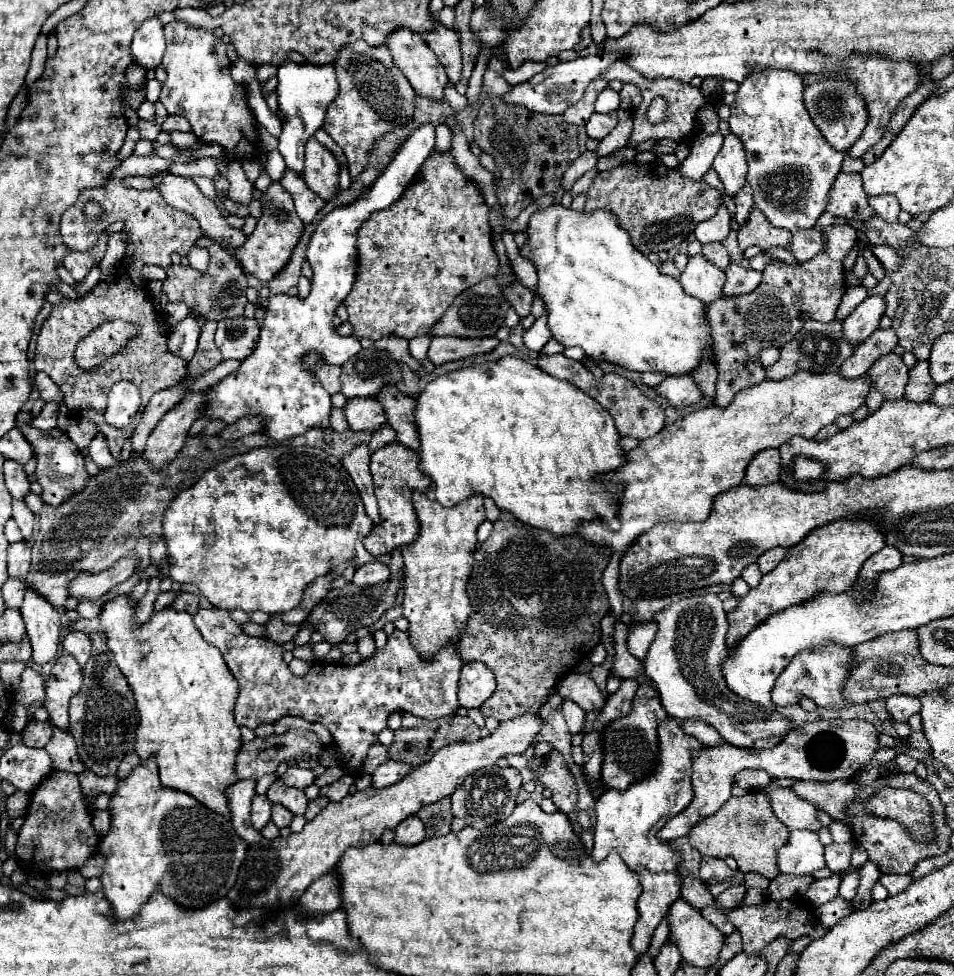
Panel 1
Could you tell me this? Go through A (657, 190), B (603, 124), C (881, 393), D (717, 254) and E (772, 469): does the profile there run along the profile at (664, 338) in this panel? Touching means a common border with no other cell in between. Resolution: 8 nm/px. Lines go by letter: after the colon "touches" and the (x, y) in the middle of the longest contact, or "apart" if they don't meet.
A: touches (620, 225)
B: apart
C: apart
D: apart
E: apart

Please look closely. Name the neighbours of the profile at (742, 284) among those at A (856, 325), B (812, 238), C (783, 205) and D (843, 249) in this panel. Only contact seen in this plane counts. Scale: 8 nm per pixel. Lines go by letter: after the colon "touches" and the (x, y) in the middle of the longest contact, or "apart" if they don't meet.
A: apart
B: apart
C: apart
D: touches (748, 292)

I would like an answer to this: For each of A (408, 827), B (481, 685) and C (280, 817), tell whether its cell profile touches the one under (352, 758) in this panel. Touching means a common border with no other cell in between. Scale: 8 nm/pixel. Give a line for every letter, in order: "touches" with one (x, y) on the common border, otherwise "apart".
A: apart
B: touches (458, 684)
C: apart

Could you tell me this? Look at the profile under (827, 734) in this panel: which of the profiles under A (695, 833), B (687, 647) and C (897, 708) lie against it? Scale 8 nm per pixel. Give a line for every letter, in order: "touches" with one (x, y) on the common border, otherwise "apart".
A: touches (707, 816)
B: touches (735, 744)
C: apart

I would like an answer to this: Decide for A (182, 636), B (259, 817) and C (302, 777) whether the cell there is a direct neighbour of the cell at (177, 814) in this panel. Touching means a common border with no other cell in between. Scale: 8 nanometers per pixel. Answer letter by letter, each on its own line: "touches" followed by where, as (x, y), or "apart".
A: touches (183, 791)
B: apart
C: apart

